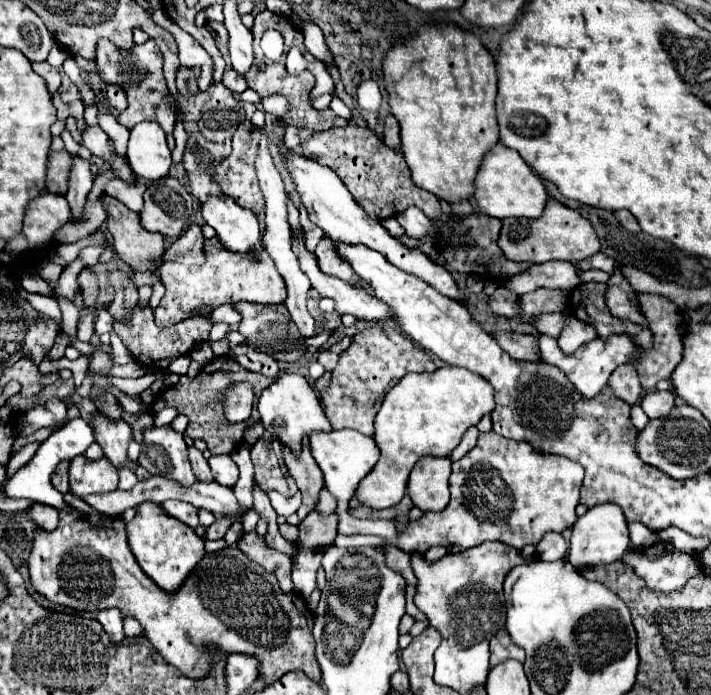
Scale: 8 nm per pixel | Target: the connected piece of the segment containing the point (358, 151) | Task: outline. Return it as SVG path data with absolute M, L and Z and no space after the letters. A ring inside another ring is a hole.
M349 123L347 127L333 127L321 133L313 133L305 143L301 143L301 149L303 157L315 159L319 161L319 165L333 169L345 183L357 205L377 221L395 217L409 205L419 207L431 219L437 219L441 215L437 197L433 193L425 193L411 181L411 171L403 159L403 153L389 149L371 129L361 129L355 123Z

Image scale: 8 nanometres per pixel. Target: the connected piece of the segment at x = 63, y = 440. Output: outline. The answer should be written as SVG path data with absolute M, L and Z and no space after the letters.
M73 419L69 421L67 425L63 425L61 429L53 431L49 435L47 441L41 443L39 451L35 453L35 457L25 465L21 467L13 479L7 481L7 485L3 487L3 493L5 497L11 497L11 499L19 499L19 497L27 497L27 499L33 499L33 501L39 501L39 503L47 503L51 507L57 507L59 511L73 511L65 501L63 501L63 495L51 485L51 473L55 471L55 467L59 465L59 461L67 461L67 459L73 459L75 455L83 455L87 451L87 447L93 443L93 429L91 425L85 421L85 419Z

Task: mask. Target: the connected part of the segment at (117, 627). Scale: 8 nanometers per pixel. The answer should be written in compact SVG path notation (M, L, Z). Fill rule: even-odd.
M103 609L97 615L97 621L103 625L103 629L107 631L109 639L113 643L121 643L123 641L123 615L119 609Z

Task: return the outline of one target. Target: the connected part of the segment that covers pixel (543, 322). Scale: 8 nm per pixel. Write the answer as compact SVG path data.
M551 313L551 315L543 315L543 317L531 317L531 323L537 327L539 333L547 333L557 339L559 331L563 329L563 315Z

